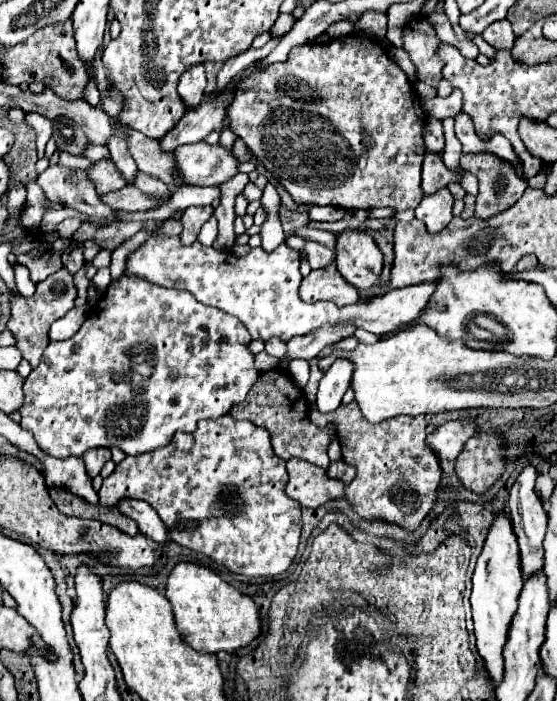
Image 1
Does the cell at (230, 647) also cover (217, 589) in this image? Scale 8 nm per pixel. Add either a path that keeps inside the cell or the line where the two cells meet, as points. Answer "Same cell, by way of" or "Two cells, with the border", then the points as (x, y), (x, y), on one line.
Same cell, by way of (232, 614)

